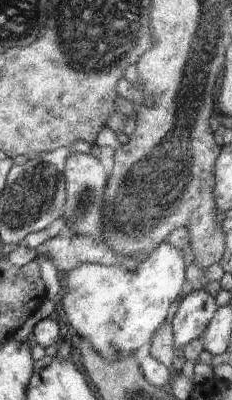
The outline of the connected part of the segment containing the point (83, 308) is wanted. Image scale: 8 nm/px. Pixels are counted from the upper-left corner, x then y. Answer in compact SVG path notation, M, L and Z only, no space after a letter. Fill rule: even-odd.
M164 241L133 272L123 266L88 263L60 274L61 287L56 301L62 303L73 332L80 339L89 340L101 358L115 362L136 354L139 348L152 342L171 304L182 294L186 268L183 252Z

